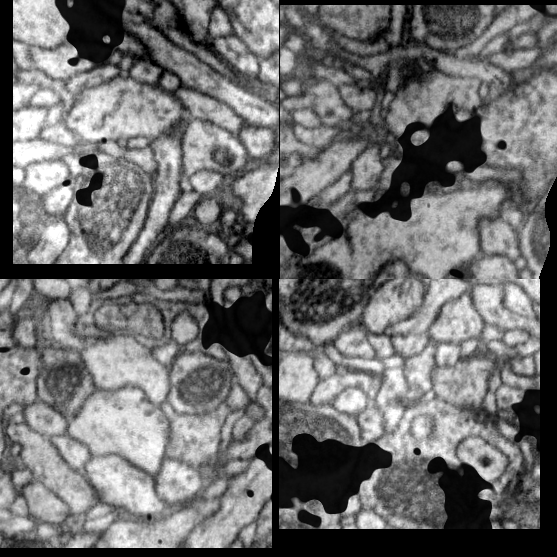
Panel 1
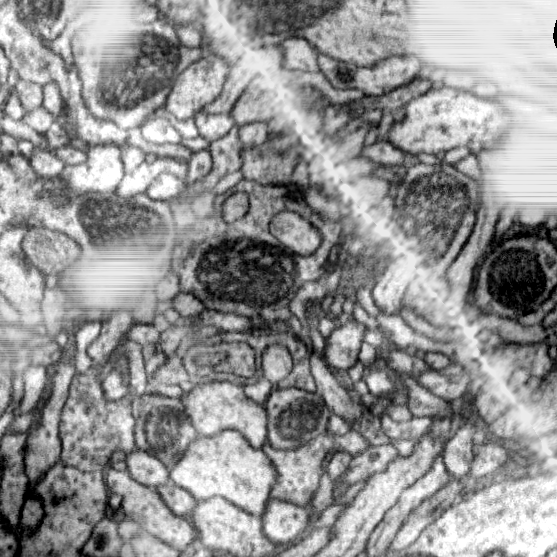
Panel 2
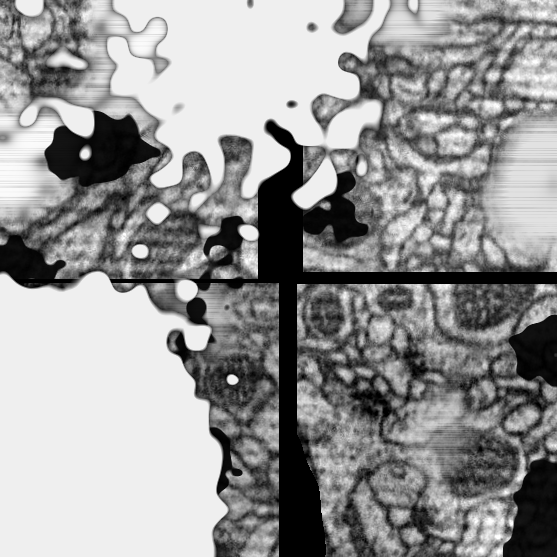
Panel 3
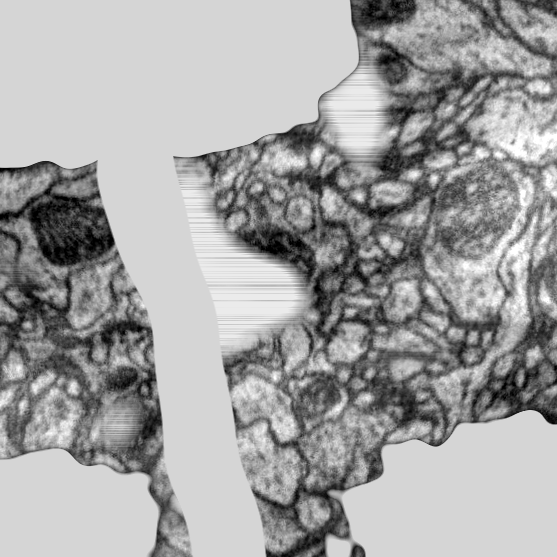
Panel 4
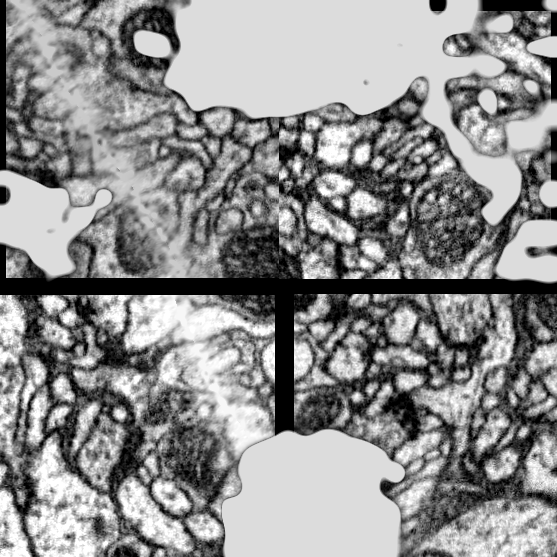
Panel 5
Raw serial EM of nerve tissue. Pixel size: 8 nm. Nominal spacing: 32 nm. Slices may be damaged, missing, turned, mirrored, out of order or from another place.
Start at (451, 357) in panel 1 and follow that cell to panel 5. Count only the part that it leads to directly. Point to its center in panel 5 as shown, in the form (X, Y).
(251, 131)

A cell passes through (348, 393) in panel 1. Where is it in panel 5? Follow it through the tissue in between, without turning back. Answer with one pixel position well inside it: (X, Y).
(190, 176)

